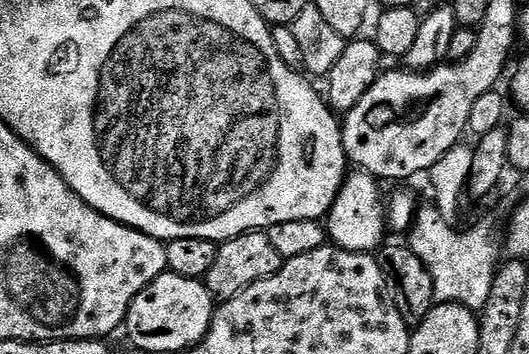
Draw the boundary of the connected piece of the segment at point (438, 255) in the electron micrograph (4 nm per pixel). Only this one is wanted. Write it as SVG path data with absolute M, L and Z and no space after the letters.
M423 204L417 208L406 243L431 273L436 303L462 304L479 313L489 300L493 279L500 267L502 233L490 219L476 224L464 233L452 231L452 226L448 219L442 217L435 204Z

